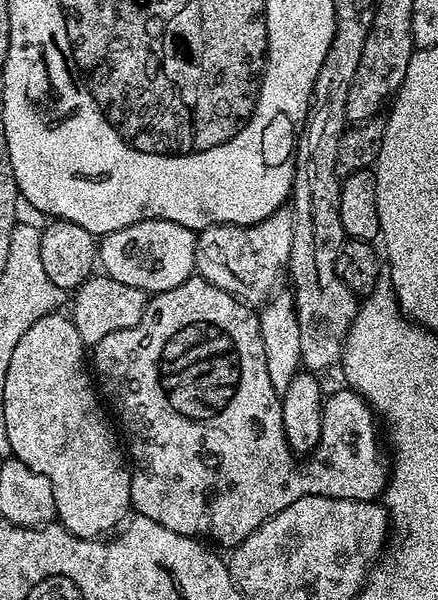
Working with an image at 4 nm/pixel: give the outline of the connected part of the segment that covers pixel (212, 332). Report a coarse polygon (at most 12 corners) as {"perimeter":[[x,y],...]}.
{"perimeter":[[189,277],[91,349],[132,512],[236,547],[377,501],[354,389],[300,465],[260,316]]}

